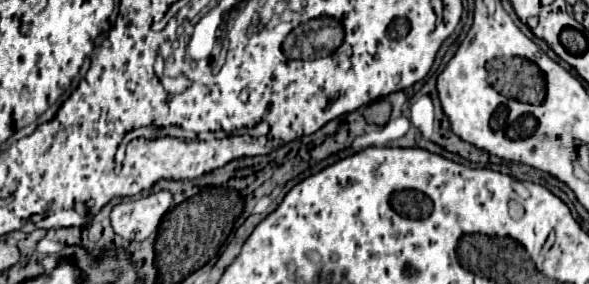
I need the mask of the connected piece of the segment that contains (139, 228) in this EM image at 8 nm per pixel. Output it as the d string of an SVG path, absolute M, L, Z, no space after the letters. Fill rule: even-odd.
M161 190L139 200L127 200L117 204L111 212L111 224L113 230L129 242L145 240L157 230L161 218L167 214L169 208L171 194Z

